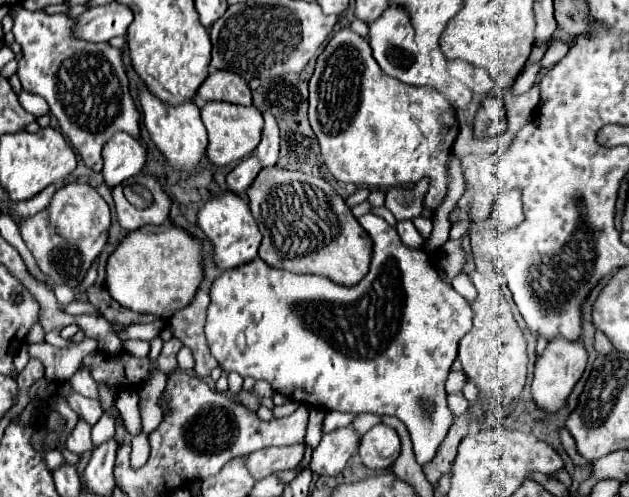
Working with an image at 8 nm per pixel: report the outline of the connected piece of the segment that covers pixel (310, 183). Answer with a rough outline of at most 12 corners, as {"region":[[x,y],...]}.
{"region":[[273,166],[259,258],[353,286],[369,234],[327,180]]}

